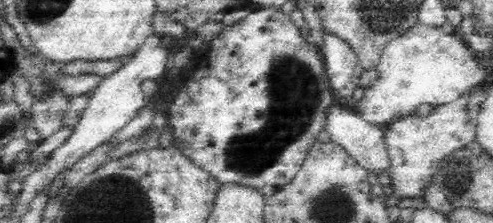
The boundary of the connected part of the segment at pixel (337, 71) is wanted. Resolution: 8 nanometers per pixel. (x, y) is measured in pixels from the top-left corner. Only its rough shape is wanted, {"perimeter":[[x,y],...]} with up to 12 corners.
{"perimeter":[[326,33],[324,66],[335,94],[351,98],[365,69],[349,44]]}

